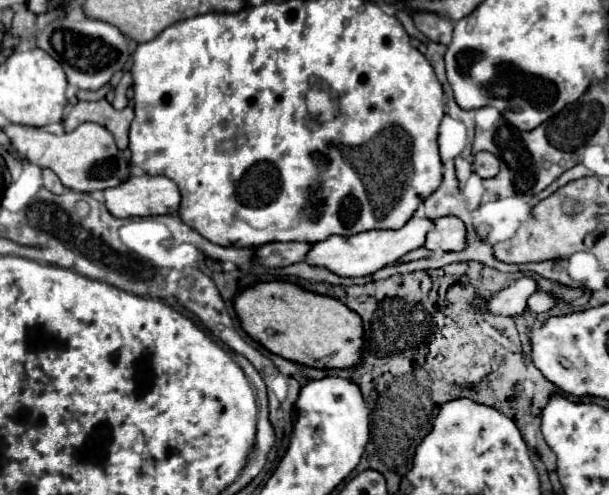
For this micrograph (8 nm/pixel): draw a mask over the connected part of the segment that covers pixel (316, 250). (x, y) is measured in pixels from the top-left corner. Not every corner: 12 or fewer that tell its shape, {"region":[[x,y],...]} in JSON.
{"region":[[435,223],[333,235],[307,253],[341,277],[373,275],[423,247]]}

